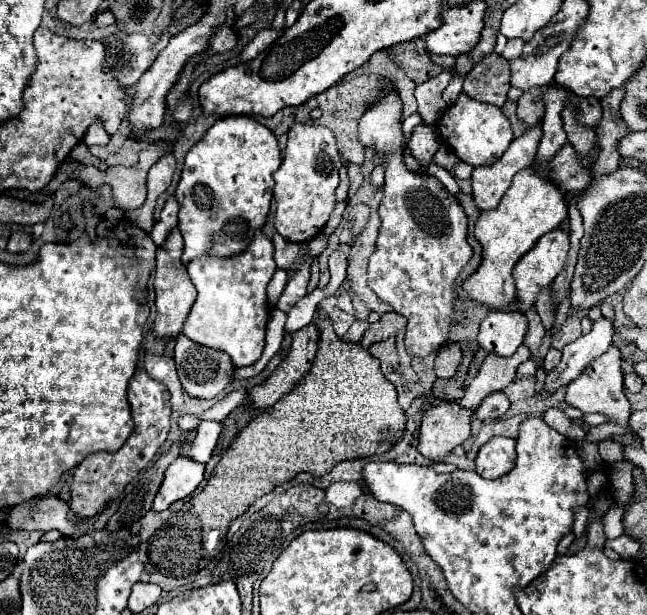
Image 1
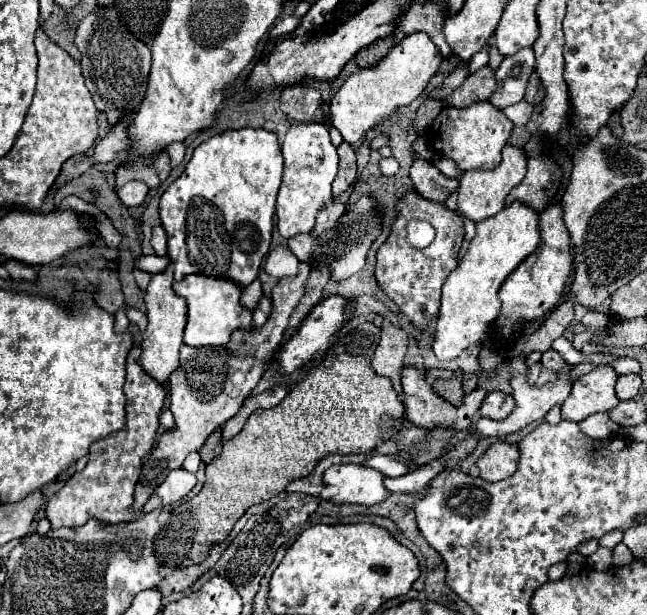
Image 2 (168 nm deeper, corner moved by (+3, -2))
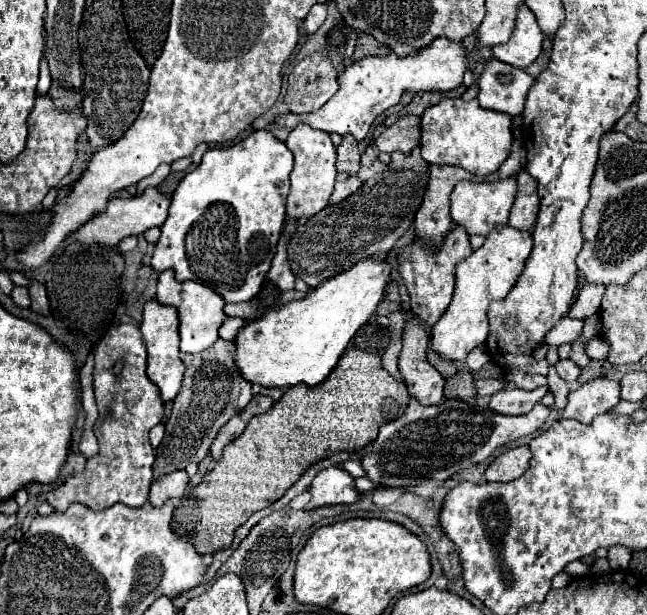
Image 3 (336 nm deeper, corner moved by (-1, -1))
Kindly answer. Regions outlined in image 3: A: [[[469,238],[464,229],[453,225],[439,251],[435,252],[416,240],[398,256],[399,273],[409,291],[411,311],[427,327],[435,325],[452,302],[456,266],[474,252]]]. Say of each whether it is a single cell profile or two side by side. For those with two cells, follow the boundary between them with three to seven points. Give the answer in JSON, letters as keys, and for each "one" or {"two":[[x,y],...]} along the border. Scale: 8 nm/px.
{"A":"one"}

